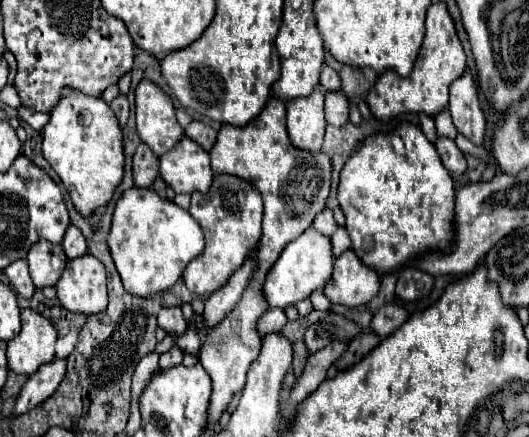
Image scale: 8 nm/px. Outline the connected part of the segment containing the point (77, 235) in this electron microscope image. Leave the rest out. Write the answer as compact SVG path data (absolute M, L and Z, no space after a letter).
M70 226L66 230L66 236L62 240L62 248L66 252L66 256L72 260L72 258L78 258L82 254L86 254L86 240L82 236L82 232L76 228L76 226Z

